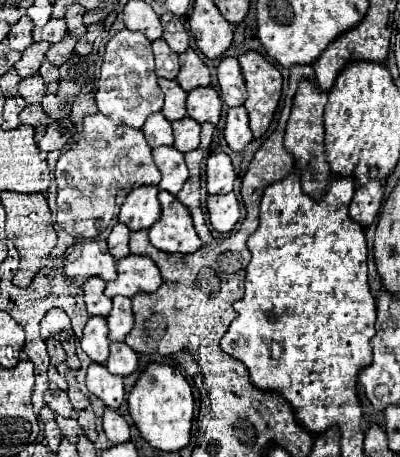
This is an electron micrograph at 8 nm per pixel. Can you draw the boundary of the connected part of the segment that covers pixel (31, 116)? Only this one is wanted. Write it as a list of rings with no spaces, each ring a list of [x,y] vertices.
[[[39,104],[27,106],[27,108],[21,112],[19,120],[21,120],[21,124],[29,124],[29,126],[33,126],[33,128],[37,128],[37,126],[47,126],[47,122],[49,122],[47,114],[43,112],[43,108],[41,108]]]

